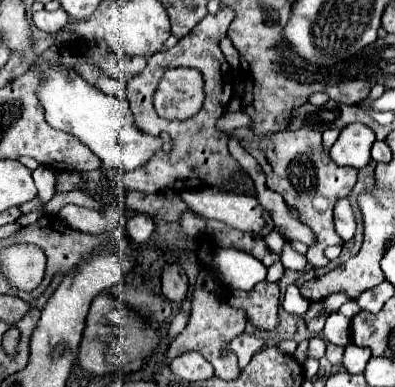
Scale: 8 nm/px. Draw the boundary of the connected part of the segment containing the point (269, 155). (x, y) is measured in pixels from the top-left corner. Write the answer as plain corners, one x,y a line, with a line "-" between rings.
242,127
242,129
234,129
230,135
236,135
236,137
240,139
242,147
244,147
252,157
256,157
256,161
262,165
262,171
264,171
264,163
266,163
266,185
268,185
270,189
278,191
278,193
284,197
284,201
286,201
288,205
294,205
294,207
302,213
300,221
302,221
304,225
308,225
308,227
316,233
316,237
318,237
318,245
310,247
308,253
306,253
308,263
310,263
312,267
316,267
316,269
318,269
318,267
326,267
326,265
330,263
330,259
326,259
324,247
328,247
328,245
344,245
342,237
340,237
340,235
336,233
336,229
334,229
332,209
334,209
334,205
336,205
338,199
350,195
350,191
352,191
354,183
356,183
356,173
358,173
358,171
356,171
354,167
338,167
338,165
330,159
330,155
322,149
322,135
316,133
316,131
308,131
308,129
278,131
278,133
272,133
272,135
268,135
268,137
262,137
262,135
256,135
252,129

